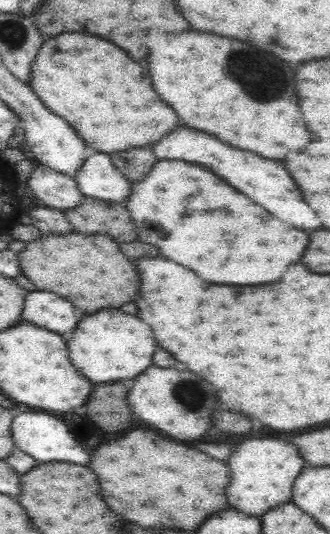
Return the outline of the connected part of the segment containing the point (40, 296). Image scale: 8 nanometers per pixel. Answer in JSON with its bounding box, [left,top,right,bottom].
[19,290,76,336]

